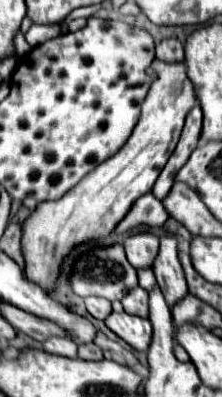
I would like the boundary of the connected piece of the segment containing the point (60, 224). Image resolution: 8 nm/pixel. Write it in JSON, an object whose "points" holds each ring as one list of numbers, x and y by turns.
{"points":[[154,59,150,71,156,75,156,79,152,81,142,103,142,115,138,125,134,127,134,133,130,135,130,141,126,141,126,145,116,155,90,171,62,199,40,203,38,209,24,221,24,273,30,281,38,283,48,293,52,291,58,277,62,257,68,255,70,249,82,241,100,239,112,233,116,225,126,217,134,201,152,191,154,181,158,179,170,153,174,151,174,145,178,145,184,119,196,105,196,95,186,75,186,65]]}

